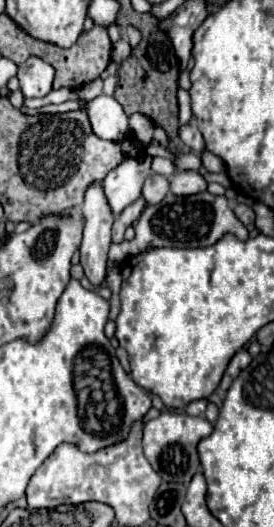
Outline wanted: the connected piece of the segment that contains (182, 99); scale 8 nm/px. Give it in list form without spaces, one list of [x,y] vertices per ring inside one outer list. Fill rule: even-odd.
[[[179,88],[177,96],[179,96],[179,122],[181,122],[181,124],[187,124],[189,118],[191,118],[191,102],[189,102],[189,94],[187,94],[187,90]]]

